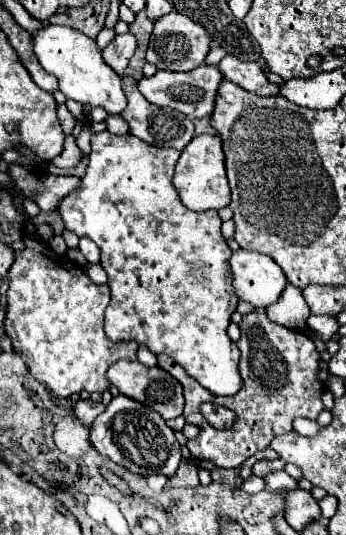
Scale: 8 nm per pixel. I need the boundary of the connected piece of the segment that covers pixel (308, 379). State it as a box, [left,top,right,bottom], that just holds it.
[157,309,325,469]

